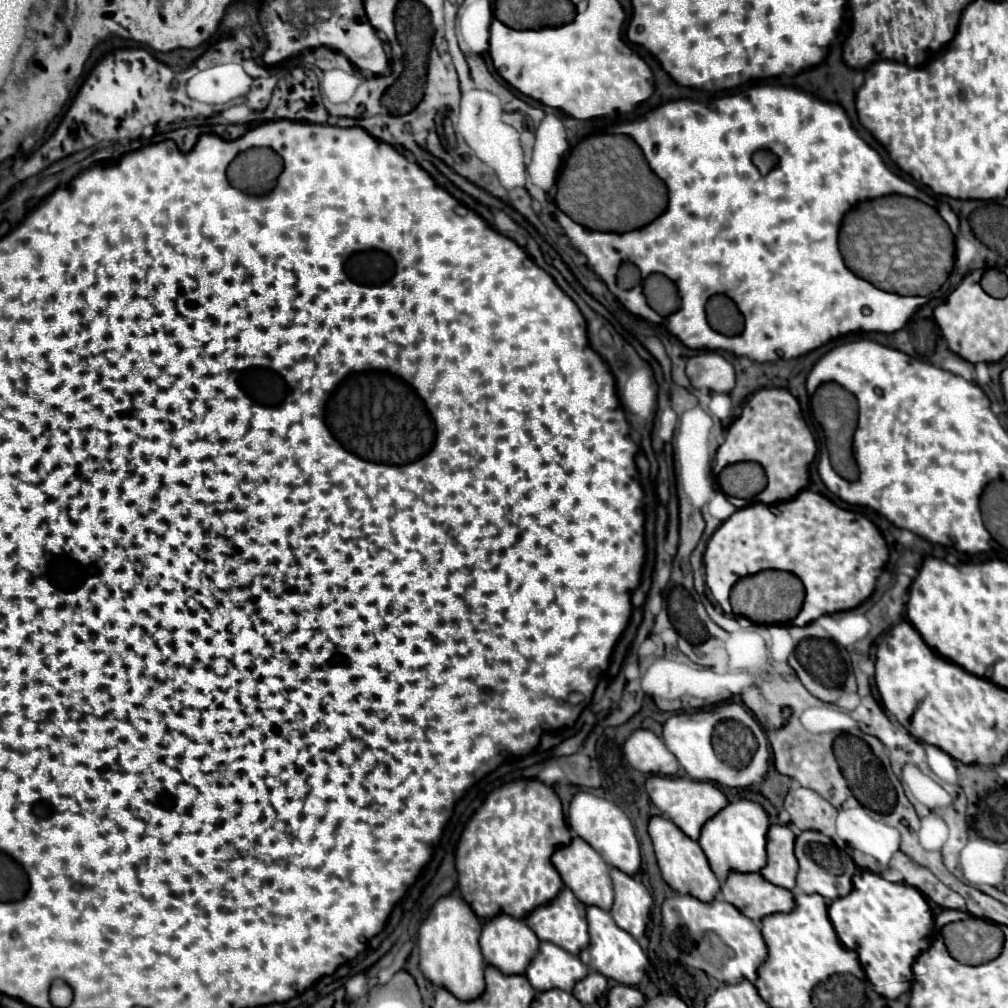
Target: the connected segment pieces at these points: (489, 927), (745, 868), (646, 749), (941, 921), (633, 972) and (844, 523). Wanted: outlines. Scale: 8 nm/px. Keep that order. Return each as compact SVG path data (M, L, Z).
M499 914L483 924L483 932L481 932L483 958L489 966L497 968L501 974L507 974L507 976L525 974L527 966L531 964L531 960L537 954L537 948L539 948L539 938L523 920L511 918L507 914Z
M737 800L727 804L715 818L711 818L699 838L699 846L703 848L711 870L717 880L723 884L729 872L759 872L767 864L765 854L765 834L769 828L767 812L751 800Z
M635 730L625 742L627 762L645 774L675 776L679 770L677 758L667 750L663 740L651 730Z
M943 909L939 914L935 915L935 932L939 931L943 925L947 925L951 922L964 920L970 917L966 912L958 910Z
M597 906L587 907L587 923L590 935L590 943L587 948L581 951L581 961L591 970L613 978L621 984L629 984L629 986L637 986L645 974L645 966L647 966L647 956L641 950L641 946L637 944L637 940L621 930L615 920L611 918L609 912L597 908Z
M803 490L793 500L775 502L771 506L761 504L761 502L749 504L749 506L737 510L731 518L727 518L717 528L717 532L713 534L713 538L707 544L705 576L707 576L707 586L711 588L715 600L721 604L721 608L727 614L733 614L731 604L729 604L729 592L739 578L757 574L767 568L791 572L801 578L801 582L805 584L805 592L807 592L805 604L803 604L799 616L793 620L793 624L807 626L807 624L815 622L819 616L841 612L841 610L853 610L863 600L867 600L871 596L871 592L875 590L877 576L881 574L887 560L889 560L887 542L885 542L883 534L879 532L879 528L867 516L853 512L853 510L839 508L829 498L825 498L817 492Z

